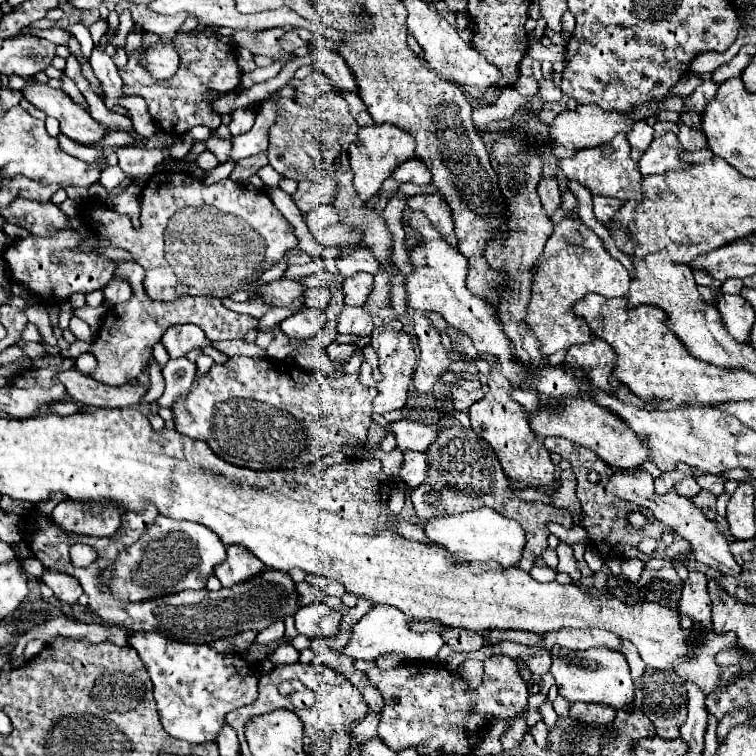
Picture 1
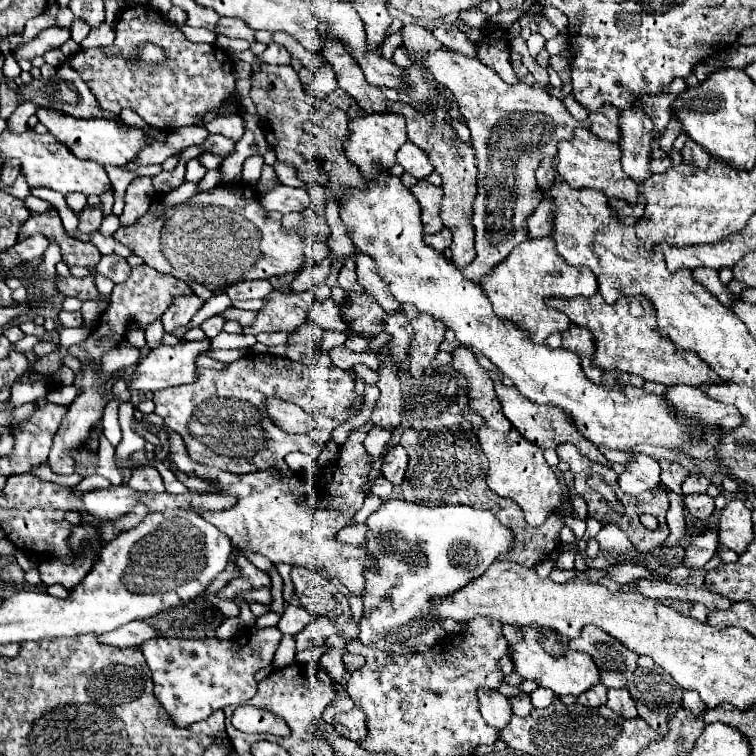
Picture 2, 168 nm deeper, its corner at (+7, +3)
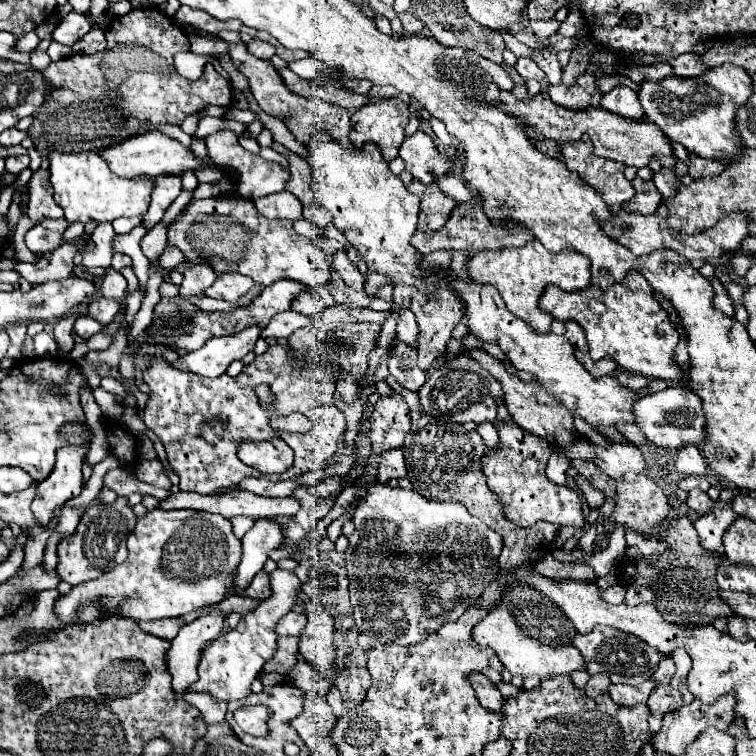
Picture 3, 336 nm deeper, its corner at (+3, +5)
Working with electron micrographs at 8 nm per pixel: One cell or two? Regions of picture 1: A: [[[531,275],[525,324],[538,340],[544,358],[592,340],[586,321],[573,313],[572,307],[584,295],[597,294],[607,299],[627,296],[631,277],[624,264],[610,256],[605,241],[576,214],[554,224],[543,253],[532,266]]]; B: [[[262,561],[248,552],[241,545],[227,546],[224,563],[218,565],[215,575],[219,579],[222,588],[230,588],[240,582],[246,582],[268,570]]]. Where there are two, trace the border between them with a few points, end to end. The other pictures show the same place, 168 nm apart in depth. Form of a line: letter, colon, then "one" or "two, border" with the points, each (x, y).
A: one
B: one

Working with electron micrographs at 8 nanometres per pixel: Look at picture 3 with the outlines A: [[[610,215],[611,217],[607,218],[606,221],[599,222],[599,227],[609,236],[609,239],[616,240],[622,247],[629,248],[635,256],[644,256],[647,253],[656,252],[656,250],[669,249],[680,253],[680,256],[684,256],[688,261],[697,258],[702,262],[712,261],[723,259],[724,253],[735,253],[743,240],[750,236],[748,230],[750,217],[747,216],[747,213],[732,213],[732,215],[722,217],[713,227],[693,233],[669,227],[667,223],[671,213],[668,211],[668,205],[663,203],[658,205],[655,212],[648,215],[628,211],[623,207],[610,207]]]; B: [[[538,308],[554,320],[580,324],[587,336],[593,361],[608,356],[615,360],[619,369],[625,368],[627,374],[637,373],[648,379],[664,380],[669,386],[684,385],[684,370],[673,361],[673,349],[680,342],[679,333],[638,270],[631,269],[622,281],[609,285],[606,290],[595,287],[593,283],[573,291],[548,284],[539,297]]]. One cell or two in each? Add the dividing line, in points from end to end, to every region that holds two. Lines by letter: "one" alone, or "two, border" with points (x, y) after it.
A: one
B: one

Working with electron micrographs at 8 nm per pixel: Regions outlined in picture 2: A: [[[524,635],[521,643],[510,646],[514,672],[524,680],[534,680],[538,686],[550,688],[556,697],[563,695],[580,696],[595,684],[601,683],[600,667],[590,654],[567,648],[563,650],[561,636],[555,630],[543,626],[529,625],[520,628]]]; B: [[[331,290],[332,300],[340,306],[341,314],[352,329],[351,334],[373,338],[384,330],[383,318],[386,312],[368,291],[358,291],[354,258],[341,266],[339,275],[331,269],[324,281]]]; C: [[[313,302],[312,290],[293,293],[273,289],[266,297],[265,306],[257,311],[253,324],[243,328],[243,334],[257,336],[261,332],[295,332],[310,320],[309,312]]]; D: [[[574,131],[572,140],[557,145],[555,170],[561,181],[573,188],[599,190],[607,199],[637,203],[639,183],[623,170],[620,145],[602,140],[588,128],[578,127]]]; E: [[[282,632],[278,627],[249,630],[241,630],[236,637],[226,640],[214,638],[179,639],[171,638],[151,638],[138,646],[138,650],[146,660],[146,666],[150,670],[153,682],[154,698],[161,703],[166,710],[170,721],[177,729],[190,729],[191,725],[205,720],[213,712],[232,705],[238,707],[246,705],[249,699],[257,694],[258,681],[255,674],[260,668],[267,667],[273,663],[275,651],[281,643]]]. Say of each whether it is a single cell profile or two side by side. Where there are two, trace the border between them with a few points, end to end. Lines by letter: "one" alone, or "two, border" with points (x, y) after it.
A: one
B: two, border (336, 275), (337, 283), (343, 289), (355, 290)
C: one
D: one
E: one

